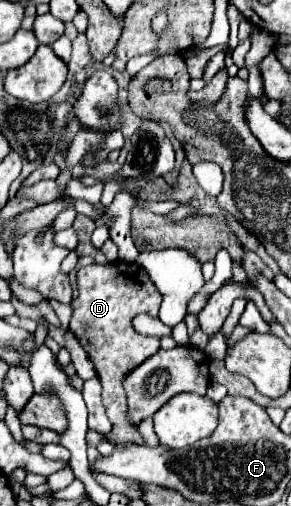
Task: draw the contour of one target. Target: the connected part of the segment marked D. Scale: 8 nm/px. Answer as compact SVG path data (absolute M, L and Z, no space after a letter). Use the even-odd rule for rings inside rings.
M121 259L107 265L93 263L93 265L81 267L77 271L77 289L79 289L79 297L71 301L73 315L71 315L69 329L75 333L81 347L87 351L89 359L95 365L97 377L103 383L103 405L113 423L113 431L107 433L107 439L111 443L133 441L143 445L143 439L137 427L131 427L127 423L127 413L125 413L127 403L125 403L125 391L123 391L121 379L127 371L135 369L139 363L143 363L145 359L149 359L159 351L159 339L139 335L133 329L131 321L141 313L149 313L155 317L153 311L159 311L163 295L159 293L155 283L149 281L141 265L127 263Z

